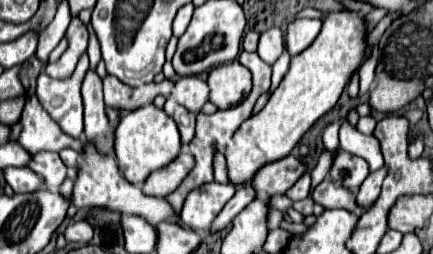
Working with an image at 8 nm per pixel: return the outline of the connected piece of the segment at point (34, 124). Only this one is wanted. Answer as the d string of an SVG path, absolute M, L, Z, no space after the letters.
M36 96L26 98L26 106L24 106L20 122L22 122L22 134L20 134L18 142L30 154L36 154L40 150L60 152L66 146L74 148L76 152L82 150L82 140L76 140L76 138L70 138L68 134L64 134L52 122L52 118L44 112L44 108L40 106Z

